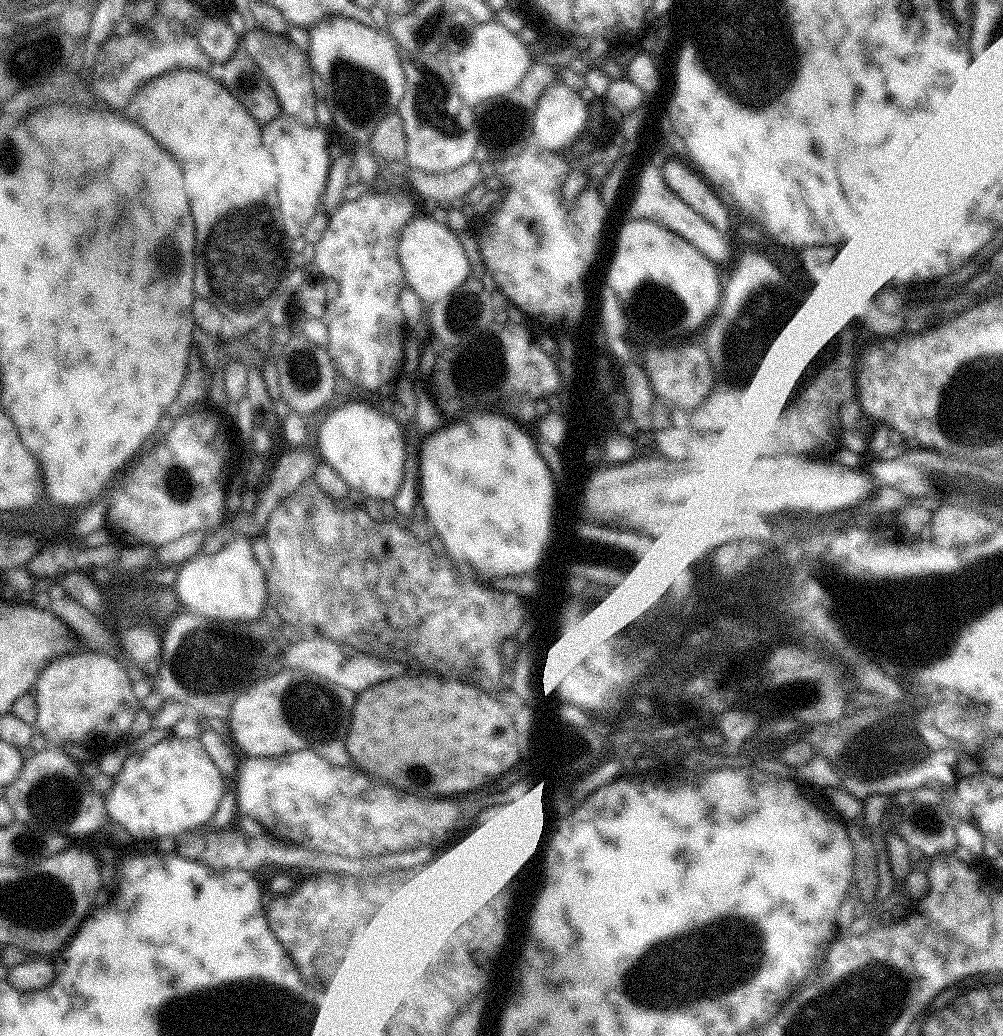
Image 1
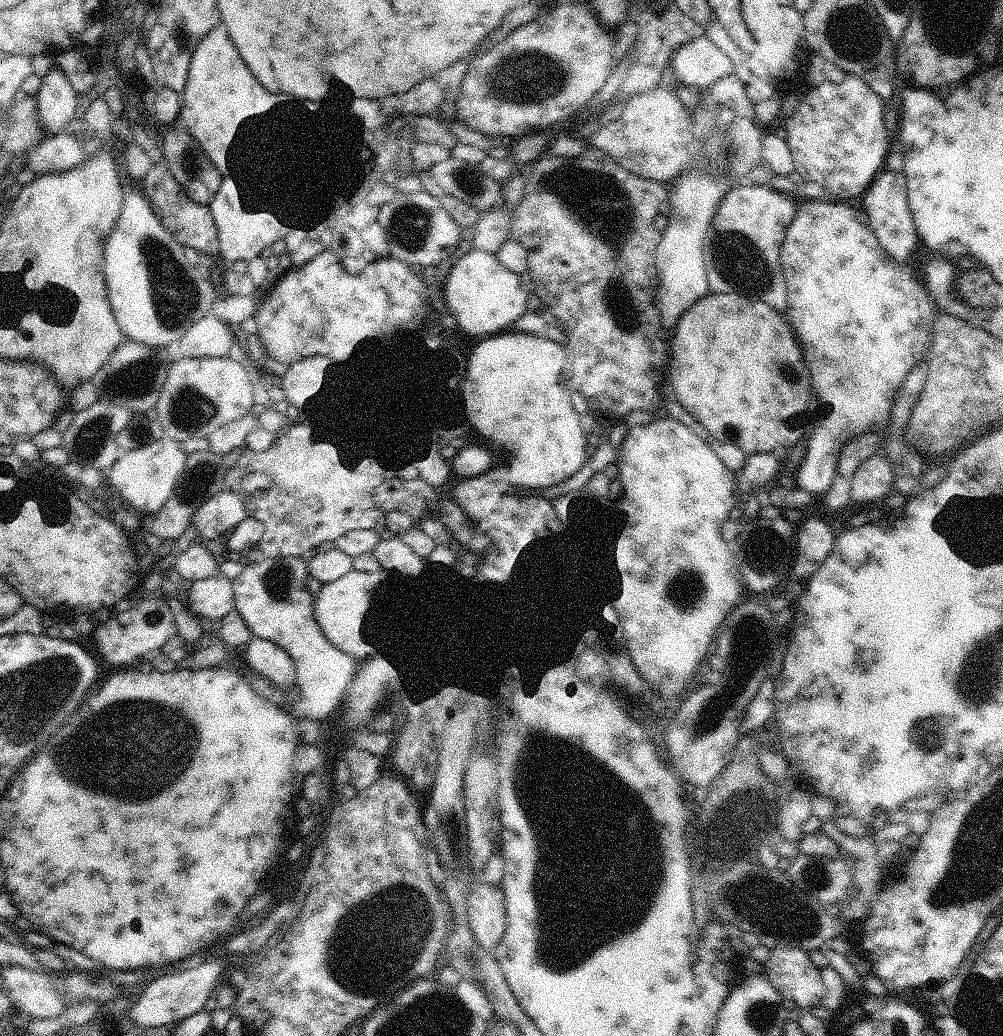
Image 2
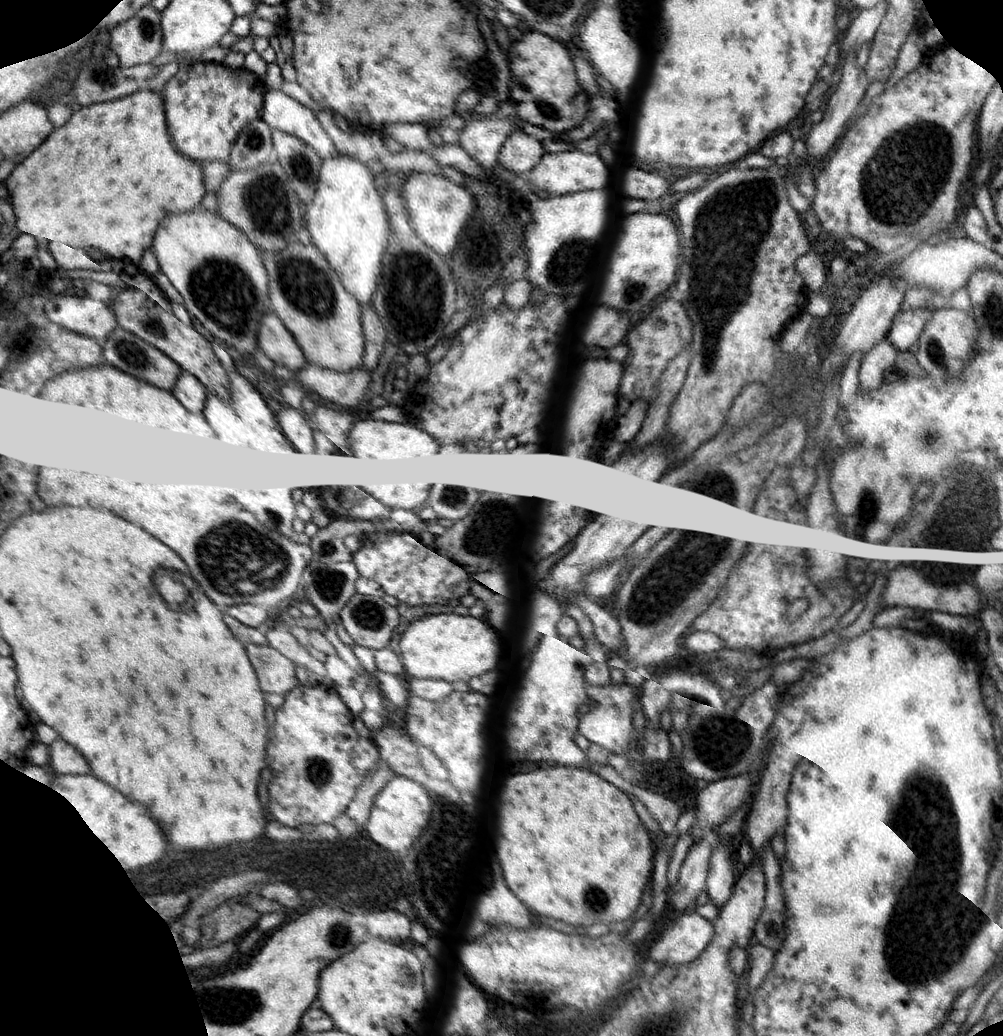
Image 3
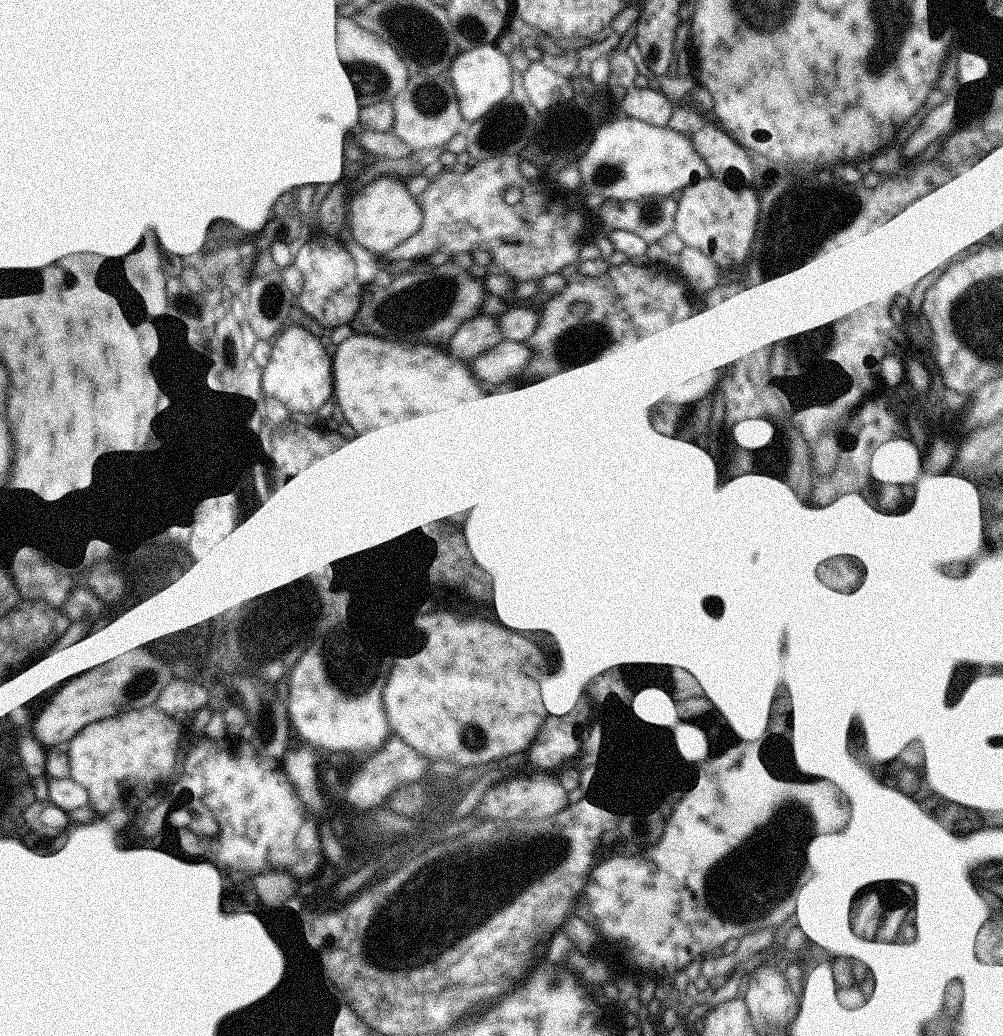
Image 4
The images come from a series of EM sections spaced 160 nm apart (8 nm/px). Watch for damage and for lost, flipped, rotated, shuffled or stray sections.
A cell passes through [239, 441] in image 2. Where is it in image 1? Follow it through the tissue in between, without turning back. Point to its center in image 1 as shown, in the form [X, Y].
[434, 187]

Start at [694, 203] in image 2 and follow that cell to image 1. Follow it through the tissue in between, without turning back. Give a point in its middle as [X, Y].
[354, 670]

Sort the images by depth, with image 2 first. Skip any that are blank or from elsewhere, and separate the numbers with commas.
2, 1, 3, 4

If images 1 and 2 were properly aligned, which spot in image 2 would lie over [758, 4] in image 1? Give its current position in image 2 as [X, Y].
[86, 762]

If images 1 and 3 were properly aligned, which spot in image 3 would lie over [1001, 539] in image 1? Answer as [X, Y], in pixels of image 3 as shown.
[974, 307]

